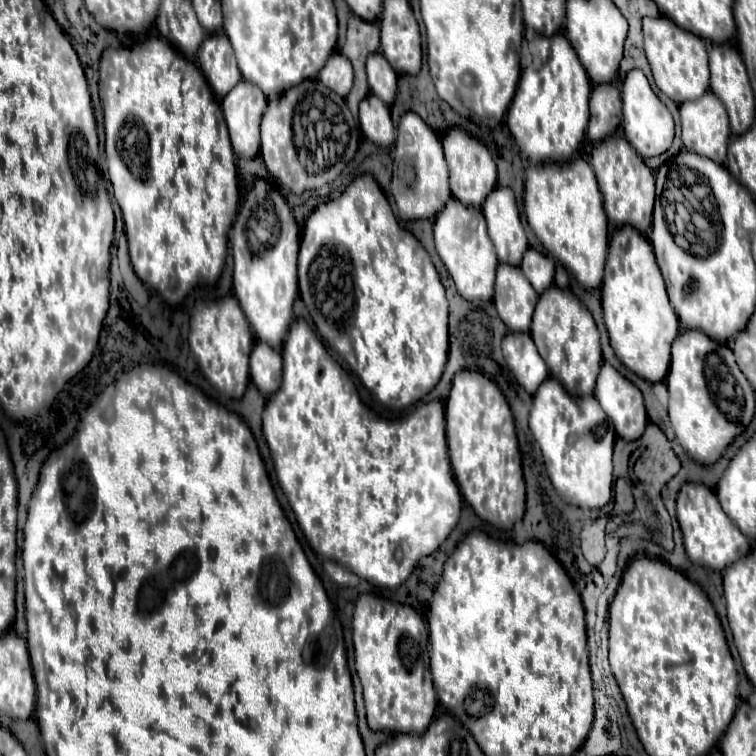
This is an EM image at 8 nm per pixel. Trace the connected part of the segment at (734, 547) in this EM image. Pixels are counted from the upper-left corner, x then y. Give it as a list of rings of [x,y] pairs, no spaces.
[[[688,483],[680,489],[680,499],[676,501],[678,511],[678,523],[684,537],[684,547],[688,553],[688,559],[696,565],[722,571],[728,565],[734,565],[738,559],[742,559],[750,551],[750,541],[728,521],[728,515],[724,509],[720,509],[720,503],[716,501],[714,491],[710,491],[704,485]]]

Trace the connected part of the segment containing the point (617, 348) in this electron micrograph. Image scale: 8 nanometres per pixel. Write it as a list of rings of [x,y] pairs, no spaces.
[[[632,227],[618,229],[610,239],[602,299],[610,345],[620,363],[642,379],[660,383],[668,373],[672,341],[678,337],[678,317],[668,301],[664,279],[652,257],[650,243]]]

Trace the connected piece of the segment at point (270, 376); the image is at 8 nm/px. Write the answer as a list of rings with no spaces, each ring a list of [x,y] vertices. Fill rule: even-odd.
[[[258,343],[250,357],[250,377],[262,395],[276,393],[282,381],[282,355],[270,345]]]

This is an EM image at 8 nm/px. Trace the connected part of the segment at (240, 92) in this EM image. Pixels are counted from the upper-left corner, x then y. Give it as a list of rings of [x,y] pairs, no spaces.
[[[240,81],[224,99],[222,113],[224,119],[228,115],[228,131],[232,149],[238,157],[256,157],[260,151],[260,121],[266,111],[266,97],[256,89],[256,85],[248,85],[248,81]]]

